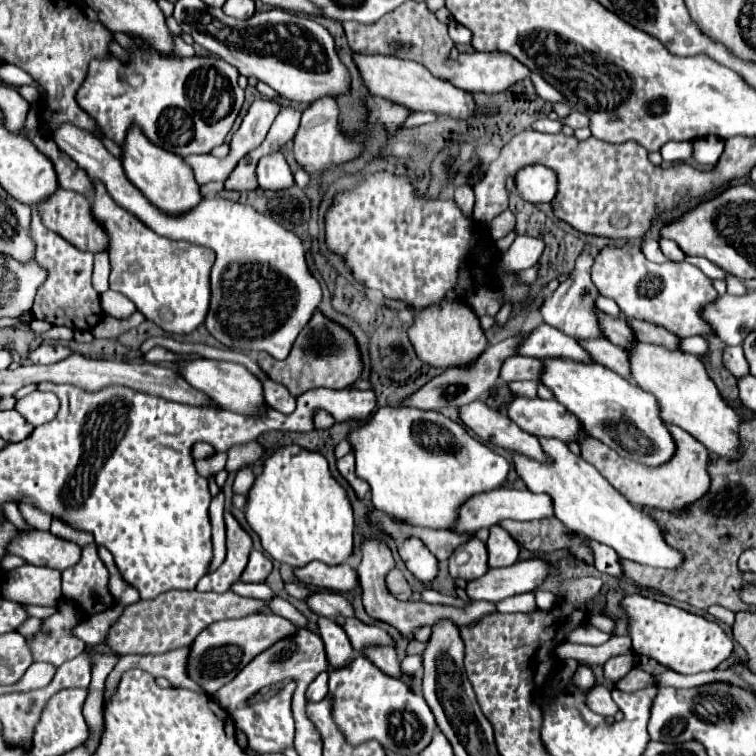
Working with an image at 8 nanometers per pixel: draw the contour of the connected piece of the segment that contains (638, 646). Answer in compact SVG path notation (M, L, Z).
M627 595L623 599L623 609L629 615L629 633L633 639L633 651L647 655L667 665L677 673L701 673L713 671L721 661L725 661L733 651L733 641L725 631L705 617L693 615L679 607L647 599L643 595Z

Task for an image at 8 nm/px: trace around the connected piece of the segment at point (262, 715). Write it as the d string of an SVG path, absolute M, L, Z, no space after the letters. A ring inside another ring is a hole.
M289 681L287 687L279 689L273 697L255 703L253 707L237 707L233 711L233 721L235 725L247 735L249 739L249 747L255 749L257 753L283 753L285 749L293 747L293 739L295 739L295 719L291 713L291 699L293 699L293 691L295 691L297 683Z

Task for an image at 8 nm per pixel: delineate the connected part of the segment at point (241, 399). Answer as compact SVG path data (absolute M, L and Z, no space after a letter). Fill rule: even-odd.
M197 359L197 361L185 361L179 363L179 373L199 391L213 397L215 403L219 403L223 409L241 413L247 417L261 417L267 413L267 401L263 395L261 381L249 373L239 363L225 363L225 361L213 361L213 359Z

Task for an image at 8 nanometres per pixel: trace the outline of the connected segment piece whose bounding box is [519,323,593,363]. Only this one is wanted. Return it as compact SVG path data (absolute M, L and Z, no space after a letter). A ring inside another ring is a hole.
M541 323L521 343L521 355L539 359L571 359L577 363L593 363L593 357L569 335Z

